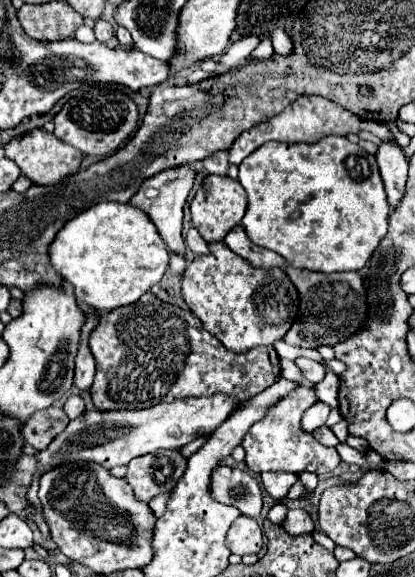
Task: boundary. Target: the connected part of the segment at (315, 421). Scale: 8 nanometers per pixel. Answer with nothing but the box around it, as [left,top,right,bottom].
[302,401,330,433]

